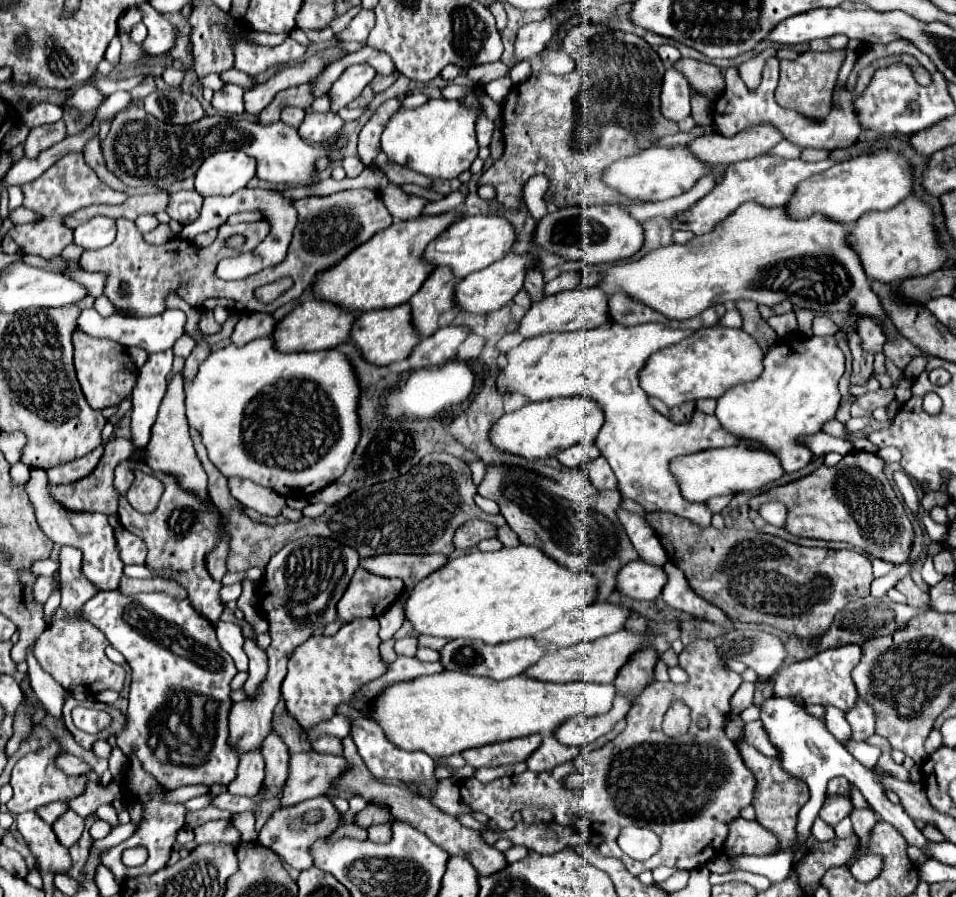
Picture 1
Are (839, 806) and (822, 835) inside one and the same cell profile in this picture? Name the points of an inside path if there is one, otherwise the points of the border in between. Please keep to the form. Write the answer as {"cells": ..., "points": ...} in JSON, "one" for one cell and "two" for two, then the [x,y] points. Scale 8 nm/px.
{"cells":"two","points":[[818,816],[821,817],[821,819],[823,819],[823,821],[826,824],[829,824],[832,828],[834,828]]}

